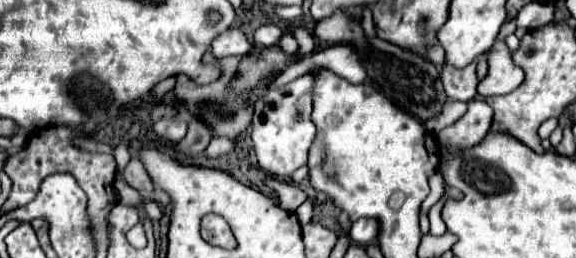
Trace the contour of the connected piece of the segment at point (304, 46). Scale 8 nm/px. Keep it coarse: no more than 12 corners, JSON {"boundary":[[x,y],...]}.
{"boundary":[[307,26],[295,28],[293,36],[299,42],[295,58],[307,56],[315,48],[313,34]]}

